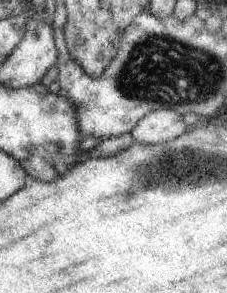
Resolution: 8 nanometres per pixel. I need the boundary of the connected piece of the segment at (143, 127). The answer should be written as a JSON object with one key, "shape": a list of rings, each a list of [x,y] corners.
{"shape":[[[156,109],[141,118],[129,133],[134,137],[135,142],[163,143],[189,129],[190,126],[184,123],[182,117],[172,109]]]}

